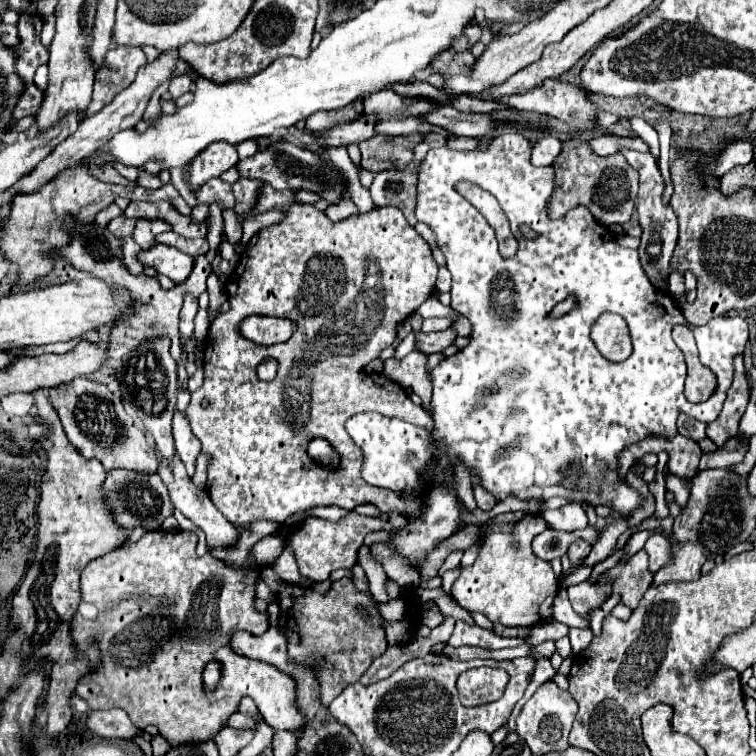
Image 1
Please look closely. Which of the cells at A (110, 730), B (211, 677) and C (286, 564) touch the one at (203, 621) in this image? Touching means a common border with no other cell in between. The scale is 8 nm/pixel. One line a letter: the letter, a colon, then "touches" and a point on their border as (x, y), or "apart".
A: touches (121, 709)
B: touches (219, 675)
C: touches (279, 556)

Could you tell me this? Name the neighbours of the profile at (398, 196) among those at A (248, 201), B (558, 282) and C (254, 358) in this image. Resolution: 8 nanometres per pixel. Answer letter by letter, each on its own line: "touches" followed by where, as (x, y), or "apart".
A: apart
B: touches (416, 189)
C: touches (401, 213)

